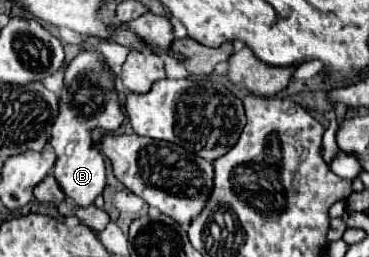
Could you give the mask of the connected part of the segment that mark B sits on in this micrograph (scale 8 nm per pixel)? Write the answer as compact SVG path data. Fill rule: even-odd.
M80 51L64 71L64 89L60 115L52 127L50 143L56 151L54 177L64 195L78 207L88 207L102 193L106 185L106 165L100 151L92 151L90 129L100 127L104 131L116 131L124 113L120 109L120 95L114 87L114 77L100 53Z

